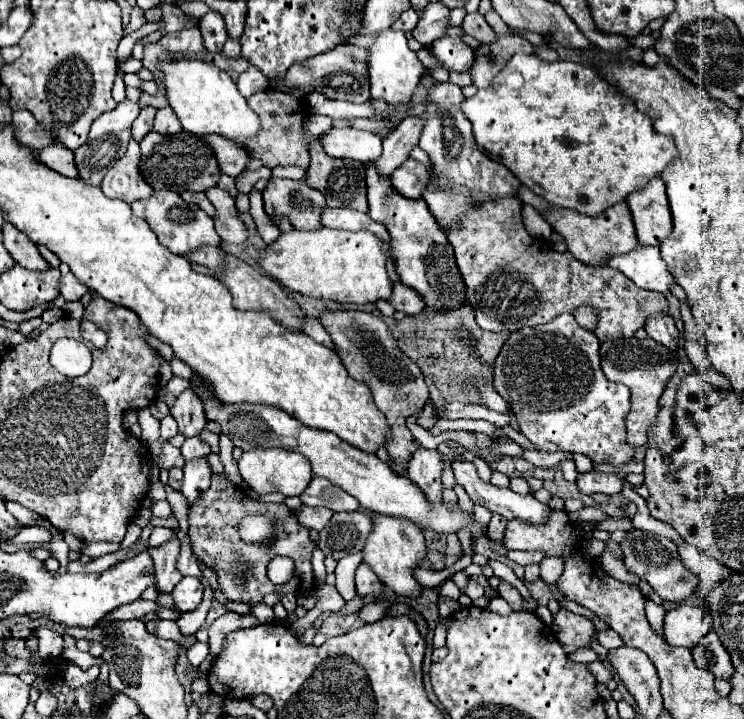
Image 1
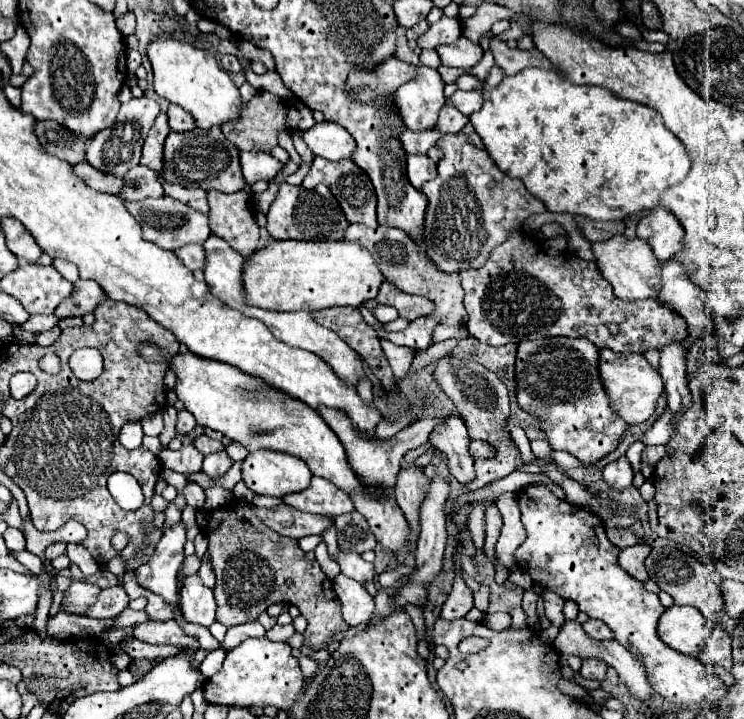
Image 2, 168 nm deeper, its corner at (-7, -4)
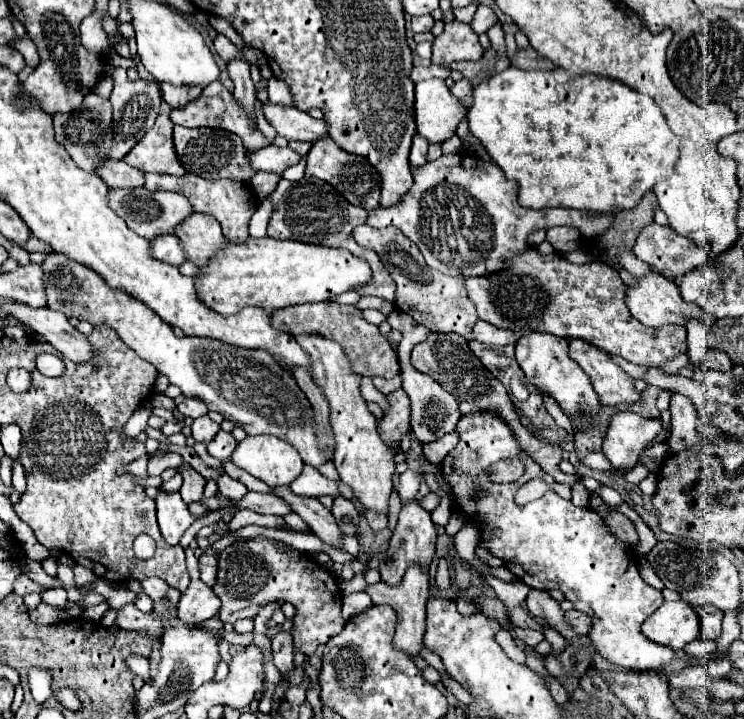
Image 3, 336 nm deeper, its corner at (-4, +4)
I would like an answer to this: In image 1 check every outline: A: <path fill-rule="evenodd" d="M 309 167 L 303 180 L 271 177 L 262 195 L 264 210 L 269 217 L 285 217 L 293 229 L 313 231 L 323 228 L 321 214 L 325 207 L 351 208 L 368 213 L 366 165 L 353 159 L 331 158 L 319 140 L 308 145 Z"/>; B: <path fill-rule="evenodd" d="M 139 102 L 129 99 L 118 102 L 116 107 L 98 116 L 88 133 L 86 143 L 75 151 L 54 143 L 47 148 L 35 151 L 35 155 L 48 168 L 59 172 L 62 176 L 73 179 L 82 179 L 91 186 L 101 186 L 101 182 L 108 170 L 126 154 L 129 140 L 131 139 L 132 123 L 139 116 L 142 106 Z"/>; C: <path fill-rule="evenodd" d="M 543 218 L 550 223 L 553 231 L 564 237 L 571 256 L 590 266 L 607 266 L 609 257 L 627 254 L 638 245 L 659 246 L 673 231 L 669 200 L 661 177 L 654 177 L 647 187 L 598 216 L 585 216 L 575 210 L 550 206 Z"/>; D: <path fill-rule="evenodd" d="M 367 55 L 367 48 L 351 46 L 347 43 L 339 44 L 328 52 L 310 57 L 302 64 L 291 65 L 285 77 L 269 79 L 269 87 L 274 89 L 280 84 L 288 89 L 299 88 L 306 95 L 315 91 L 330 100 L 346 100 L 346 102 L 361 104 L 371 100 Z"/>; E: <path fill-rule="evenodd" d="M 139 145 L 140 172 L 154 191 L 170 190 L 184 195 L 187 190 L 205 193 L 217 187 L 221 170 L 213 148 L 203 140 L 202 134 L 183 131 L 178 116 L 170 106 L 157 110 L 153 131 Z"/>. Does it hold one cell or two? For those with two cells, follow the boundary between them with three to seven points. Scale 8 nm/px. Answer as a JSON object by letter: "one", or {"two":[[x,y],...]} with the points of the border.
{"A":{"two":[[303,179],[310,187],[317,189],[324,196],[327,206]]},"B":{"two":[[73,151],[74,162],[80,178]]},"C":{"two":[[625,201],[632,217],[634,231],[639,244]]},"D":"one","E":{"two":[[153,131],[164,135],[182,131]]}}

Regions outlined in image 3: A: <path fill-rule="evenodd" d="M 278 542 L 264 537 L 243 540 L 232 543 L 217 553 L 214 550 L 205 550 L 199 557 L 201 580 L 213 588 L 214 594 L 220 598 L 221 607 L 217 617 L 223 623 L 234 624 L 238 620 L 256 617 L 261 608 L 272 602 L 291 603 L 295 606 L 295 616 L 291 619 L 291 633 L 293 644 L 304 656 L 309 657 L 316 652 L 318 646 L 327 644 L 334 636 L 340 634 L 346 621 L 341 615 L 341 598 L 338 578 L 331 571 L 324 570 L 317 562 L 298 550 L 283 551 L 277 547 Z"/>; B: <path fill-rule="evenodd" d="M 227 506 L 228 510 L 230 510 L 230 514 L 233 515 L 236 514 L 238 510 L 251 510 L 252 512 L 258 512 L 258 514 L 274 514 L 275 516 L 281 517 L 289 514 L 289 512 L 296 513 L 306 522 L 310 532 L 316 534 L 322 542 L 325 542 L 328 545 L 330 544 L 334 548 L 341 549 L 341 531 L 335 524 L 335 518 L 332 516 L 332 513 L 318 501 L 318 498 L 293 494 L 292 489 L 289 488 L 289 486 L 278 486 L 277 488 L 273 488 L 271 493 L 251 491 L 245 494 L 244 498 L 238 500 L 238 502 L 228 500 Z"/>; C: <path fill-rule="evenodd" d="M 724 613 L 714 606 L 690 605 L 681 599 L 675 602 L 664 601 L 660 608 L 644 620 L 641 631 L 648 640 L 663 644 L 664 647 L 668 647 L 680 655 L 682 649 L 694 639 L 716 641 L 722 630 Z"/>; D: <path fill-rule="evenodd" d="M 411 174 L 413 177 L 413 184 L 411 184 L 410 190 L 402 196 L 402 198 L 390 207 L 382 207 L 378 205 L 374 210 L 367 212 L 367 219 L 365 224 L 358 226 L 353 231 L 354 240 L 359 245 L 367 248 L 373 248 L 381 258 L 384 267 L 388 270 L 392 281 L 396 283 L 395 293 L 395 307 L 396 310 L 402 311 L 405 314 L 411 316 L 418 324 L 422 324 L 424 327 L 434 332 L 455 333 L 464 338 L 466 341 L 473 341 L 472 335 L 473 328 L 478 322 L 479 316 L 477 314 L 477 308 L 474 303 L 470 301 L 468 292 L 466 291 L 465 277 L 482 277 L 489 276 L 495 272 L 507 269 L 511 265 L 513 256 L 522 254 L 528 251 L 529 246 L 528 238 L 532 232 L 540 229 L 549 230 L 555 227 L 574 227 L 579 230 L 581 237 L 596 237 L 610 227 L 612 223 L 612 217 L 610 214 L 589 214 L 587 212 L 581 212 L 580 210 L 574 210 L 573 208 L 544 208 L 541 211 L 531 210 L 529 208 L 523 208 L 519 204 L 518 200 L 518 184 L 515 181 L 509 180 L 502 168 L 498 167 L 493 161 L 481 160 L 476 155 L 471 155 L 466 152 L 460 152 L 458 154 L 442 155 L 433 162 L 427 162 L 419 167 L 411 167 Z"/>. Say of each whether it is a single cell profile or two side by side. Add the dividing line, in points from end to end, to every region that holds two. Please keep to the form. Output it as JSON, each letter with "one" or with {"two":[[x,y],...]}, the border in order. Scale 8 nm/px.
{"A":{"two":[[219,553],[217,570],[213,587]]},"B":{"two":[[272,492],[283,499],[292,511]]},"C":{"two":[[693,605],[692,608],[699,620],[699,637]]},"D":{"two":[[365,224],[378,228],[395,227],[417,247],[429,267],[464,277]]}}

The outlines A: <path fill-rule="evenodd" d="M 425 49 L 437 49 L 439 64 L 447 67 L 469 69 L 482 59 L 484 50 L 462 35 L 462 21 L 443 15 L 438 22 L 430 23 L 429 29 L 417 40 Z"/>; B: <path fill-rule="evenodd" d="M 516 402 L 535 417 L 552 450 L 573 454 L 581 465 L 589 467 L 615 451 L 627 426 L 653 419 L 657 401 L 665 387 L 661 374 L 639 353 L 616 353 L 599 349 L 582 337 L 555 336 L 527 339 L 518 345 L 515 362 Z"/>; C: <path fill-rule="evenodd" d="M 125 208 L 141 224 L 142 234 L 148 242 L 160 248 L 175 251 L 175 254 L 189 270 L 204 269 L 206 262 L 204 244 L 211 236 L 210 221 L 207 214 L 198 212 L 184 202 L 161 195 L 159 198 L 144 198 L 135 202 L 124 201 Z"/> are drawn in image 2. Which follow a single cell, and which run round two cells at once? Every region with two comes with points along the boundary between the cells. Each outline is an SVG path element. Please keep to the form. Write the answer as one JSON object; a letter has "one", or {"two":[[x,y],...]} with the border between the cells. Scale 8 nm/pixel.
{"A":{"two":[[462,35],[452,43],[441,44],[435,48]]},"B":{"two":[[600,349],[598,367],[601,382],[608,394],[611,406],[627,425]]},"C":{"two":[[201,245],[187,243],[173,250]]}}

